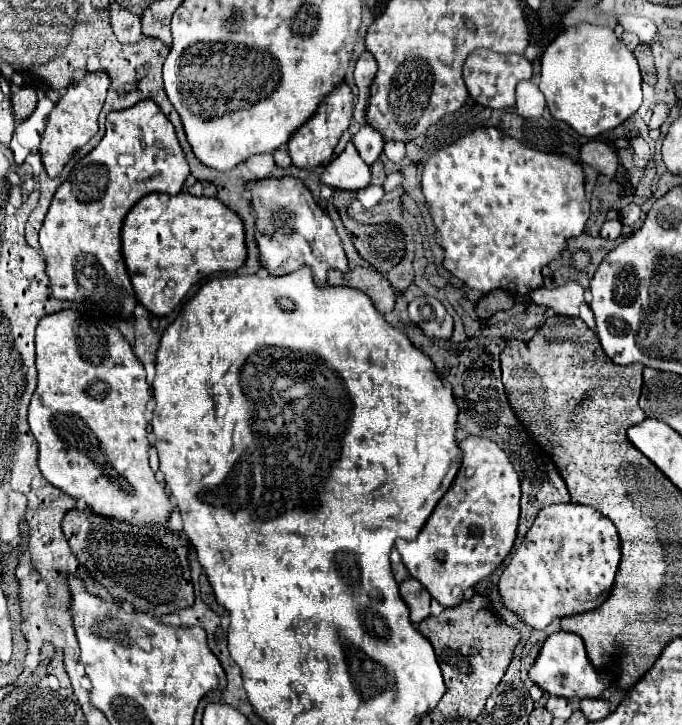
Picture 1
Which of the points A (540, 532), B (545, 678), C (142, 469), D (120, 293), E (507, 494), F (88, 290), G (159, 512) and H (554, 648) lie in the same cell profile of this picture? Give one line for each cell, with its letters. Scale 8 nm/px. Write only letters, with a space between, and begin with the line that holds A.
A
B H
C G
D F
E

